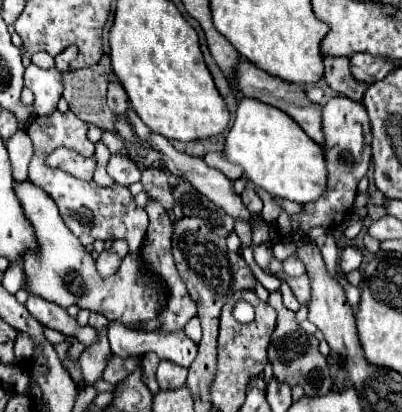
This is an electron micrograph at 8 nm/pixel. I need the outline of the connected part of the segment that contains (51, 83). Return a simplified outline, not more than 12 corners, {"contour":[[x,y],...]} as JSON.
{"contour":[[28,65],[24,87],[34,111],[48,115],[62,95],[60,71]]}

